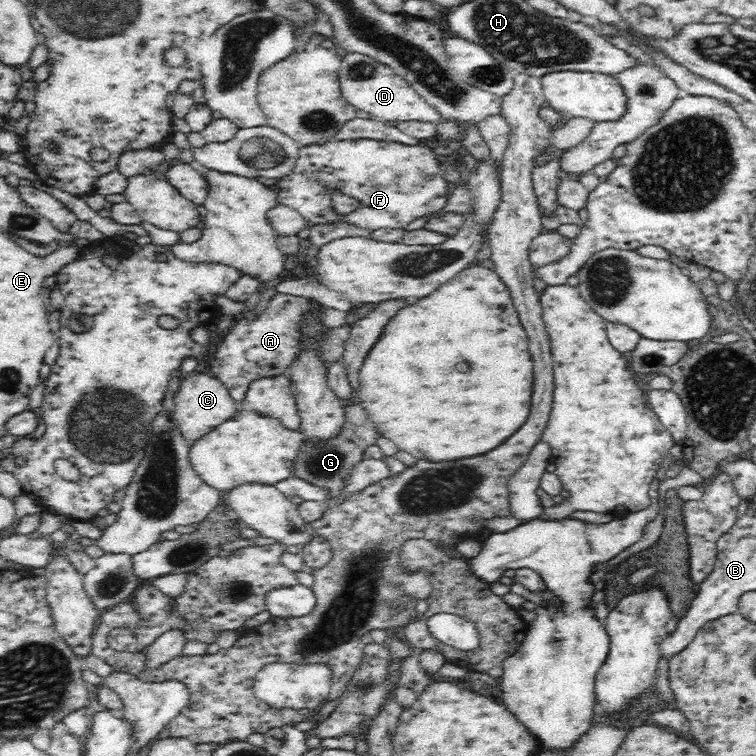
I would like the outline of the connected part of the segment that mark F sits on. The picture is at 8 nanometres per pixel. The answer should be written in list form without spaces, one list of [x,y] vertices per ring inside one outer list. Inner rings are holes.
[[[366,139],[336,140],[324,145],[300,147],[292,174],[277,179],[273,189],[277,195],[277,202],[297,210],[307,219],[307,224],[312,224],[312,222],[320,224],[320,222],[334,220],[336,215],[332,211],[331,204],[335,196],[354,198],[358,200],[358,208],[352,214],[348,214],[345,219],[371,231],[378,228],[404,229],[407,224],[418,218],[443,210],[449,198],[448,182],[444,178],[437,156],[431,149]]]

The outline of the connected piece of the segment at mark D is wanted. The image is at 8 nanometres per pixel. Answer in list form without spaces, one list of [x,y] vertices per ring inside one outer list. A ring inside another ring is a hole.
[[[348,52],[341,56],[342,74],[338,76],[342,96],[356,110],[362,110],[373,119],[390,122],[407,122],[410,120],[436,123],[441,120],[430,105],[427,105],[416,91],[406,83],[406,79],[394,74],[390,67],[383,65],[365,54]]]

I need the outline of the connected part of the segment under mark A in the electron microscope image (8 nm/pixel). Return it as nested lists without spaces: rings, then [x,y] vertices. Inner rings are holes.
[[[276,294],[265,311],[254,320],[241,316],[233,327],[224,335],[217,346],[214,359],[211,360],[211,371],[225,384],[238,404],[243,405],[245,392],[251,382],[259,378],[277,377],[286,373],[288,364],[294,360],[298,344],[298,322],[306,310],[304,297]]]

